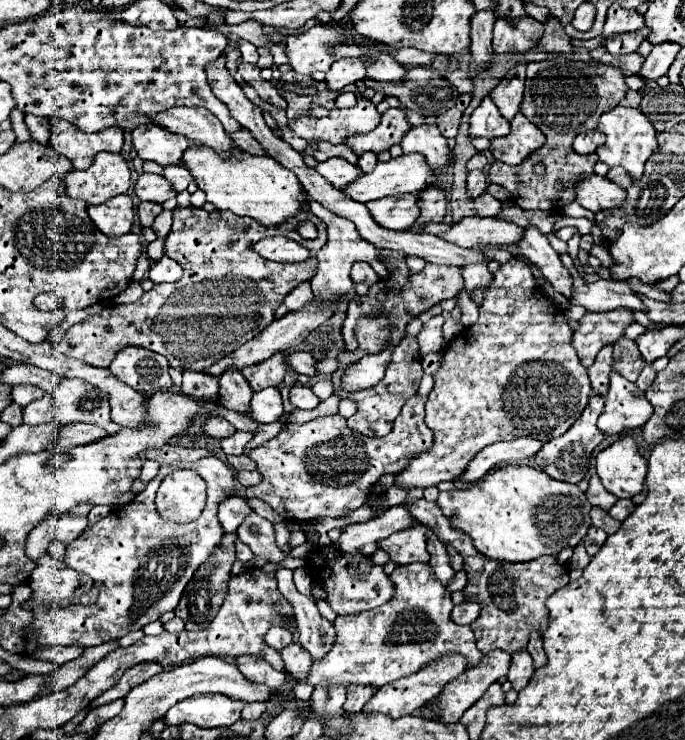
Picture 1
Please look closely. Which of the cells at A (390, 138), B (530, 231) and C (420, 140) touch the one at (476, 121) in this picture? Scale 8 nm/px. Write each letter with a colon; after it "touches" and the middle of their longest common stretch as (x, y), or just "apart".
A: apart
B: apart
C: apart

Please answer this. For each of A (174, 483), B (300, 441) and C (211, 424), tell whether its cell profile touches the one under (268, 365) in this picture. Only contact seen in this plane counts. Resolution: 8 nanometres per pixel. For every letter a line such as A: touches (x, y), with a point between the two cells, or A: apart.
A: apart
B: apart
C: apart

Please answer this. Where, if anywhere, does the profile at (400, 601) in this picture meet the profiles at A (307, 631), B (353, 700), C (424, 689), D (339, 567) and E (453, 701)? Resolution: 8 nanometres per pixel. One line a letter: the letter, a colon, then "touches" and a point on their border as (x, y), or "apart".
A: touches (332, 645)
B: touches (362, 684)
C: touches (426, 665)
D: touches (376, 607)
E: touches (477, 664)

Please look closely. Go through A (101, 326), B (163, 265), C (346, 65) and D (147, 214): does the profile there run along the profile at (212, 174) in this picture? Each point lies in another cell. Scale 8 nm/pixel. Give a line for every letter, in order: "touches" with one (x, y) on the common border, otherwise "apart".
A: touches (258, 221)
B: apart
C: apart
D: apart

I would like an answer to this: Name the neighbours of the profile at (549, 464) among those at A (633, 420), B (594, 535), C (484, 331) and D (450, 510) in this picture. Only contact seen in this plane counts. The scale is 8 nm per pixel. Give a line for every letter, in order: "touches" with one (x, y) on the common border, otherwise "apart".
A: touches (599, 416)
B: apart
C: touches (572, 423)
D: touches (557, 479)

